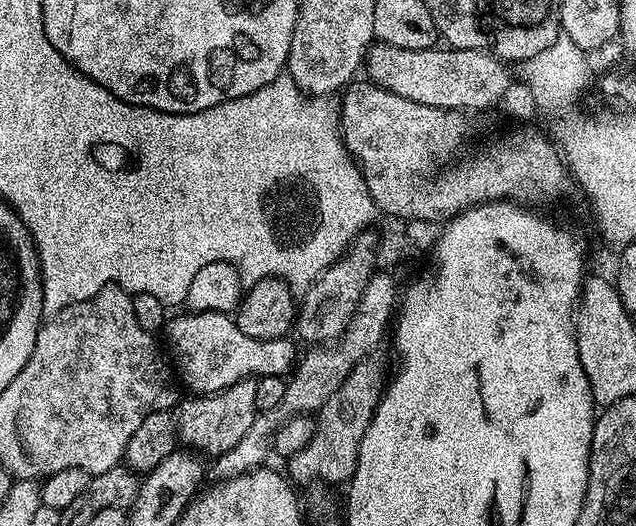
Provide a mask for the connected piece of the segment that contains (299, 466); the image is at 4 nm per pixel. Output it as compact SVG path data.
M374 355L359 362L340 391L321 408L320 413L316 414L317 430L311 443L307 443L307 447L294 457L288 458L287 476L290 482L298 486L308 486L309 477L314 477L317 480L314 482L317 483L345 483L352 478L357 470L357 452L361 440L367 431L369 421L377 412L377 404L381 402L381 394L387 384L385 365L379 358L380 356Z

